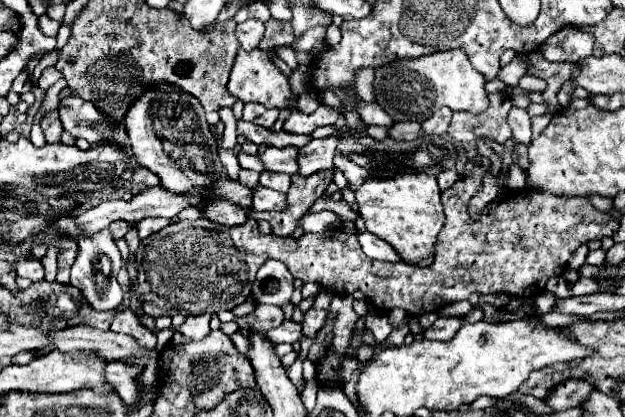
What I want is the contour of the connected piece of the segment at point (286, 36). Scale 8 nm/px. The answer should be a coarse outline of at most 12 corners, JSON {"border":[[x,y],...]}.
{"border":[[269,19],[259,49],[293,43],[289,21]]}

